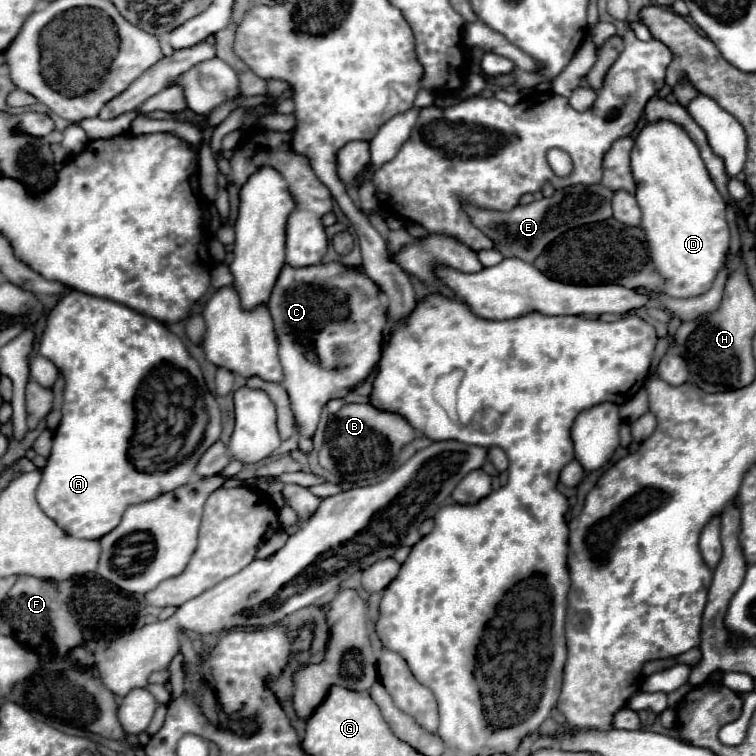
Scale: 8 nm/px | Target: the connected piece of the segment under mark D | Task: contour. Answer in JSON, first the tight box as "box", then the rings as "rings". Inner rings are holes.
{"box":[631,120,731,298],"rings":[[[661,120],[657,124],[647,124],[635,140],[631,152],[631,170],[637,182],[635,198],[643,212],[641,228],[647,234],[651,260],[663,278],[663,292],[673,298],[691,298],[705,294],[711,288],[717,272],[725,266],[731,230],[725,218],[727,204],[715,188],[695,142],[687,136],[687,132],[681,126],[673,122]]]}

